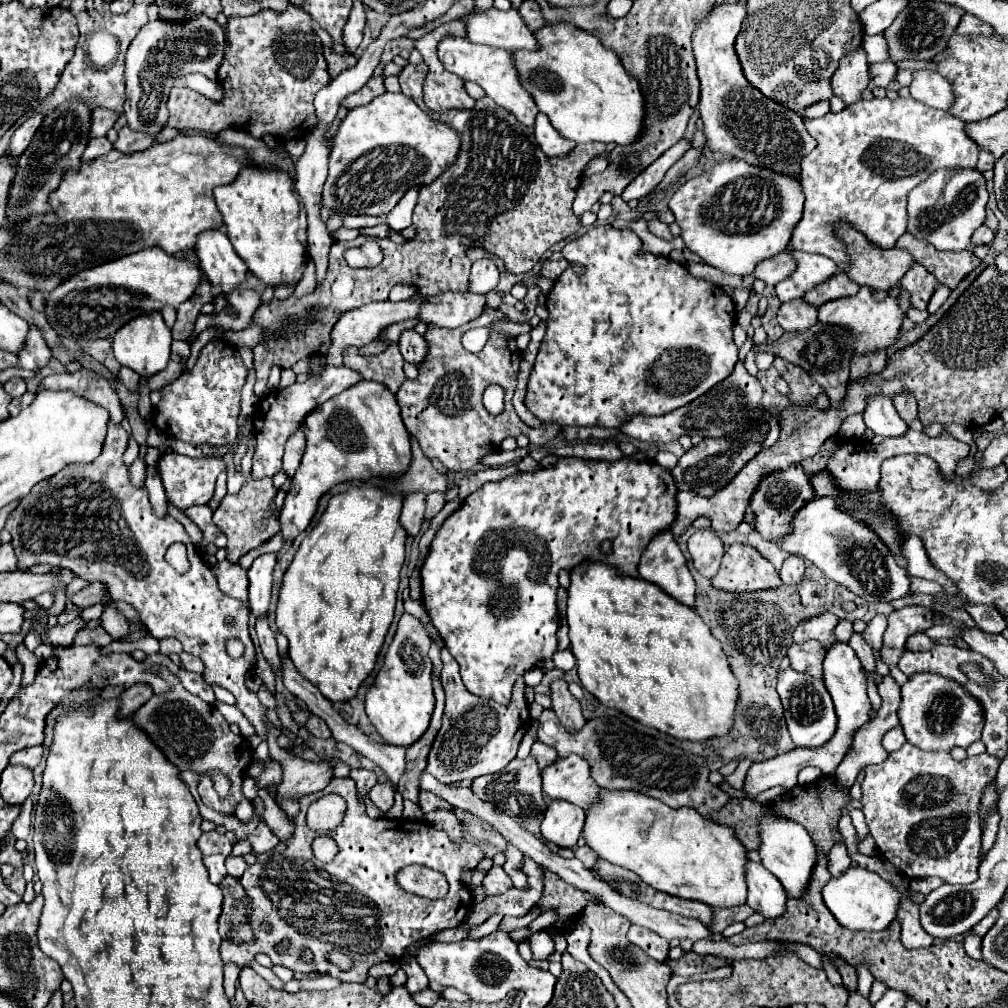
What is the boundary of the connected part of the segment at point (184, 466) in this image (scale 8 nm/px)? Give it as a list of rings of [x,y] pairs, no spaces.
[[[162,454],[158,462],[158,474],[164,482],[166,496],[170,502],[174,502],[178,508],[186,510],[190,506],[198,504],[208,504],[212,494],[214,494],[214,484],[216,478],[226,472],[226,462],[224,458],[190,458],[182,454]]]

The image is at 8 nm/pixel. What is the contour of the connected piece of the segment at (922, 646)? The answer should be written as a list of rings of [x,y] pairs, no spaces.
[[[920,632],[920,634],[912,634],[910,638],[908,638],[908,642],[906,642],[906,650],[932,650],[936,646],[936,642],[930,638],[930,636],[926,636],[924,632]]]

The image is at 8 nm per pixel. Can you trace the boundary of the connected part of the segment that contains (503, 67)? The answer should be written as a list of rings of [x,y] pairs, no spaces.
[[[444,36],[438,44],[438,58],[448,72],[458,74],[462,80],[472,80],[478,86],[482,86],[482,90],[486,92],[488,98],[492,98],[504,110],[512,112],[524,126],[534,124],[538,108],[536,108],[532,96],[528,92],[524,92],[524,88],[520,86],[516,68],[512,64],[512,56],[506,50],[486,46],[486,44],[474,44],[460,36]]]

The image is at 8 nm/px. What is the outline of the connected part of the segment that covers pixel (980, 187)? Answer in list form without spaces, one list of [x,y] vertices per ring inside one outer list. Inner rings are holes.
[[[940,170],[908,194],[908,232],[928,240],[938,250],[968,250],[972,234],[986,218],[986,182],[978,170]]]

